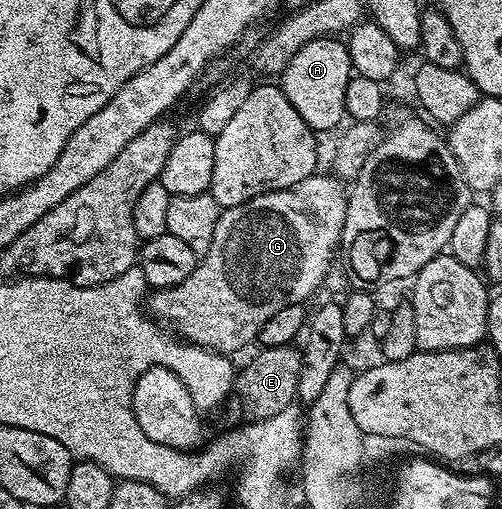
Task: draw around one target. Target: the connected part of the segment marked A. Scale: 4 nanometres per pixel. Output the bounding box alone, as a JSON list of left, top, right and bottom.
[278,37,354,133]

